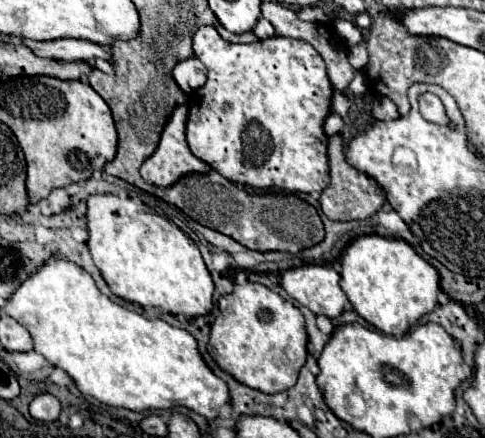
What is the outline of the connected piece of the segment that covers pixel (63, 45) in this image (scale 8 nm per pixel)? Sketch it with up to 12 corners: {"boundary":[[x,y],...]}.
{"boundary":[[87,40],[23,44],[41,58],[61,62],[111,60],[107,48]]}

